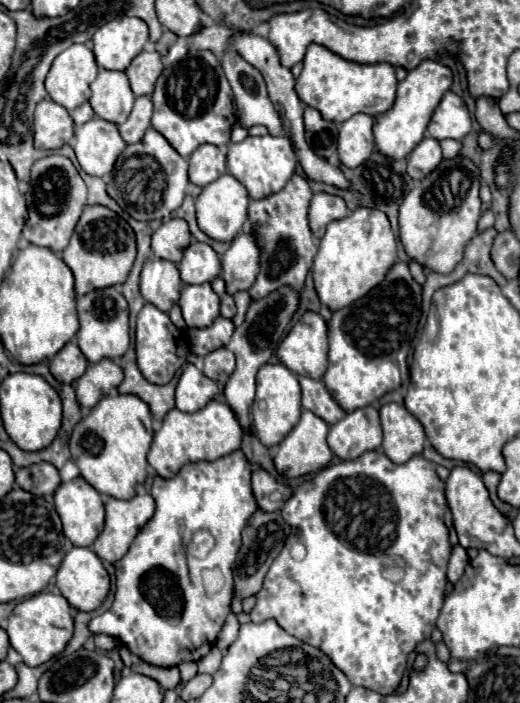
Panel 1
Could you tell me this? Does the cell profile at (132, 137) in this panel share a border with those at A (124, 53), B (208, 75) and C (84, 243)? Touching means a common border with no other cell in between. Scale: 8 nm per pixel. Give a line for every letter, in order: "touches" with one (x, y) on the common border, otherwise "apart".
A: apart
B: touches (152, 110)
C: apart

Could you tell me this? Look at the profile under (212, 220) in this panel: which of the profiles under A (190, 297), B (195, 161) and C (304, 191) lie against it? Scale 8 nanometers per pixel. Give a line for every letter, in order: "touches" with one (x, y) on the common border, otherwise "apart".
A: apart
B: touches (214, 179)
C: touches (247, 213)

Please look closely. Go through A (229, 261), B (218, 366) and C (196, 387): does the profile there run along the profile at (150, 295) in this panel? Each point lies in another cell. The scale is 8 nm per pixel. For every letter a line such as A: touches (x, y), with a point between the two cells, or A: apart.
A: apart
B: apart
C: apart

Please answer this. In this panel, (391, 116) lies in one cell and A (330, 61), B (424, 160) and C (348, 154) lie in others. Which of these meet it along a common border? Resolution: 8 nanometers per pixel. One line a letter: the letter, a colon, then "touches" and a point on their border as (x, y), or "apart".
A: touches (392, 105)
B: touches (415, 146)
C: touches (373, 134)

